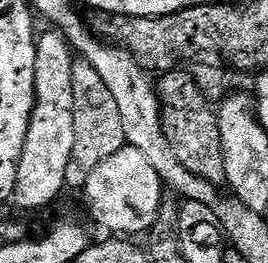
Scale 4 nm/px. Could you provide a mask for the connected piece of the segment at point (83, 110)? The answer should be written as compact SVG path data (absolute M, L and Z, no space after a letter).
M78 60L72 68L72 96L74 97L74 131L76 140L72 144L72 156L68 160L66 190L81 191L88 178L108 156L120 152L126 145L124 128L120 125L120 111L116 109L116 100L112 92L100 80L100 72L92 64Z

